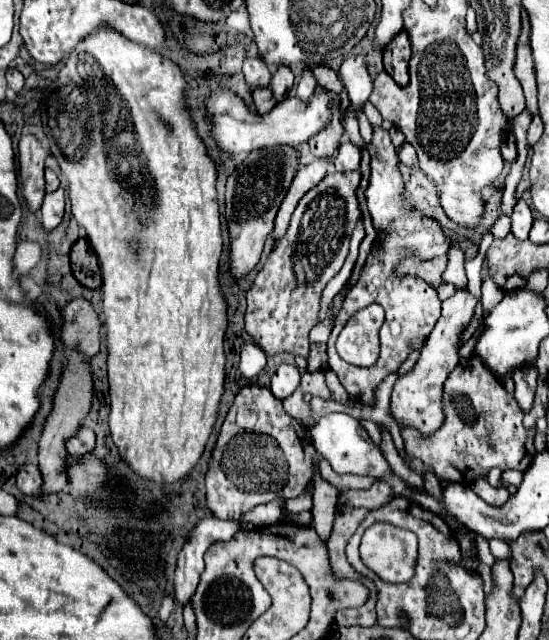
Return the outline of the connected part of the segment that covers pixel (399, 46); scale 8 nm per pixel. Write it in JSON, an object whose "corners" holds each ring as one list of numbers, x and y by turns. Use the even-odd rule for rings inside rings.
{"corners":[[399,31,389,45,383,49,385,71,399,83,407,83,407,63,411,59,411,43,407,31]]}

